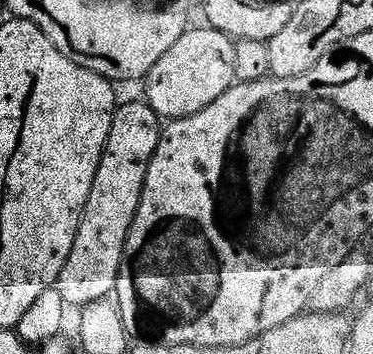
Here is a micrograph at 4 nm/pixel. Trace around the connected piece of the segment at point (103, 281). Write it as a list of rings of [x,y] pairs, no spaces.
[[[122,101],[118,105],[115,116],[111,120],[111,136],[107,136],[105,151],[99,164],[99,172],[95,172],[95,184],[91,184],[91,196],[87,200],[85,215],[81,218],[79,232],[75,236],[75,244],[71,248],[71,256],[67,256],[67,264],[63,264],[63,272],[59,272],[56,289],[63,296],[66,307],[84,308],[99,300],[110,297],[116,291],[117,277],[123,264],[123,252],[127,244],[127,236],[131,232],[131,224],[139,212],[139,200],[143,196],[143,184],[147,180],[147,168],[155,156],[155,148],[159,148],[163,119],[149,107],[148,102]]]

